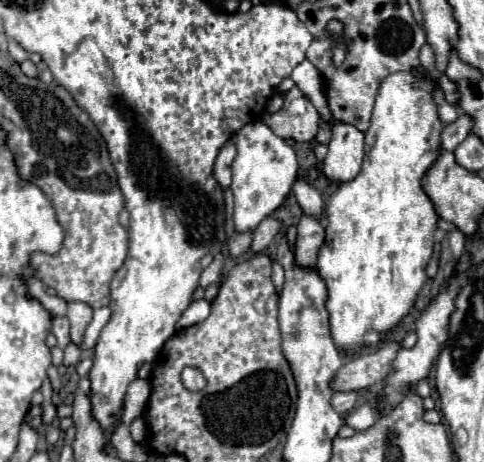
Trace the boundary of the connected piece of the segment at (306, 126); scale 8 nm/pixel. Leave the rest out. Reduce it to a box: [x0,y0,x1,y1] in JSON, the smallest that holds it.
[263,87,321,141]

